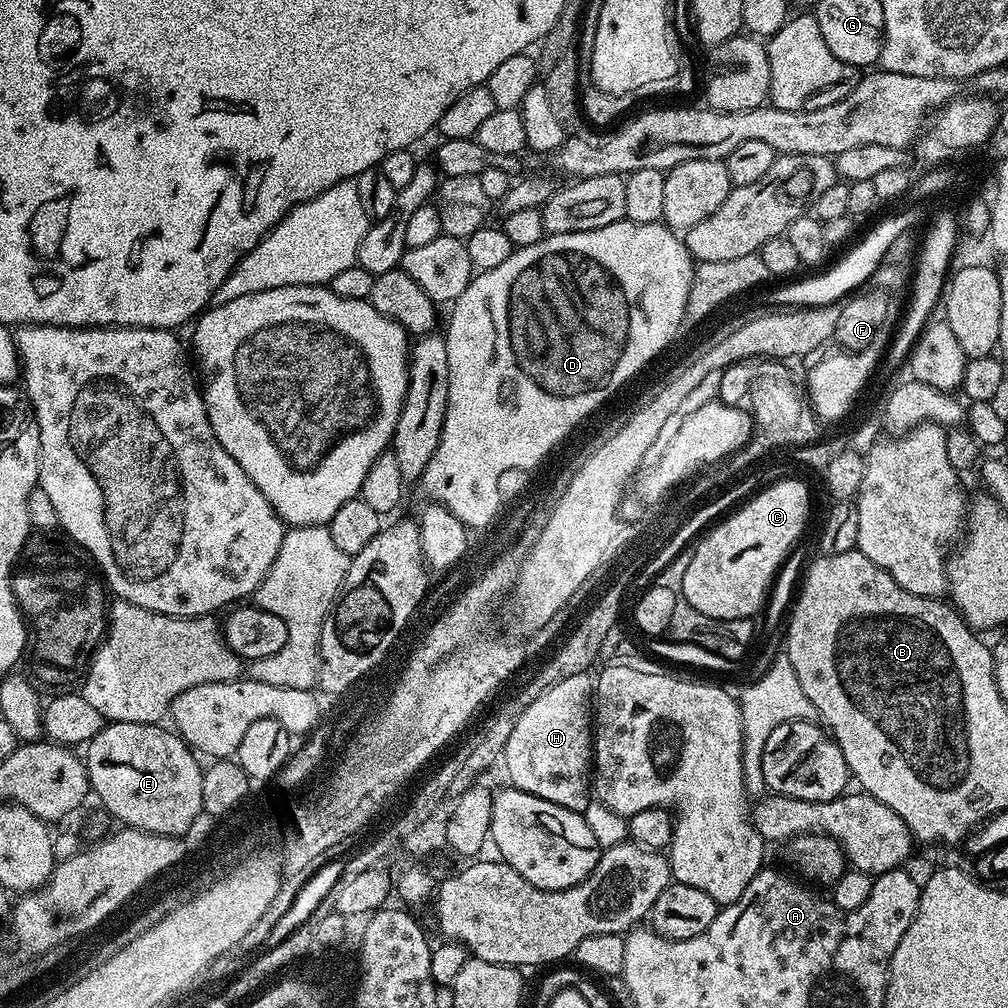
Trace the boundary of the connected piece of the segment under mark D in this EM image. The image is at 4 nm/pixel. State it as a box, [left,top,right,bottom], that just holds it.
[418,219,694,526]

